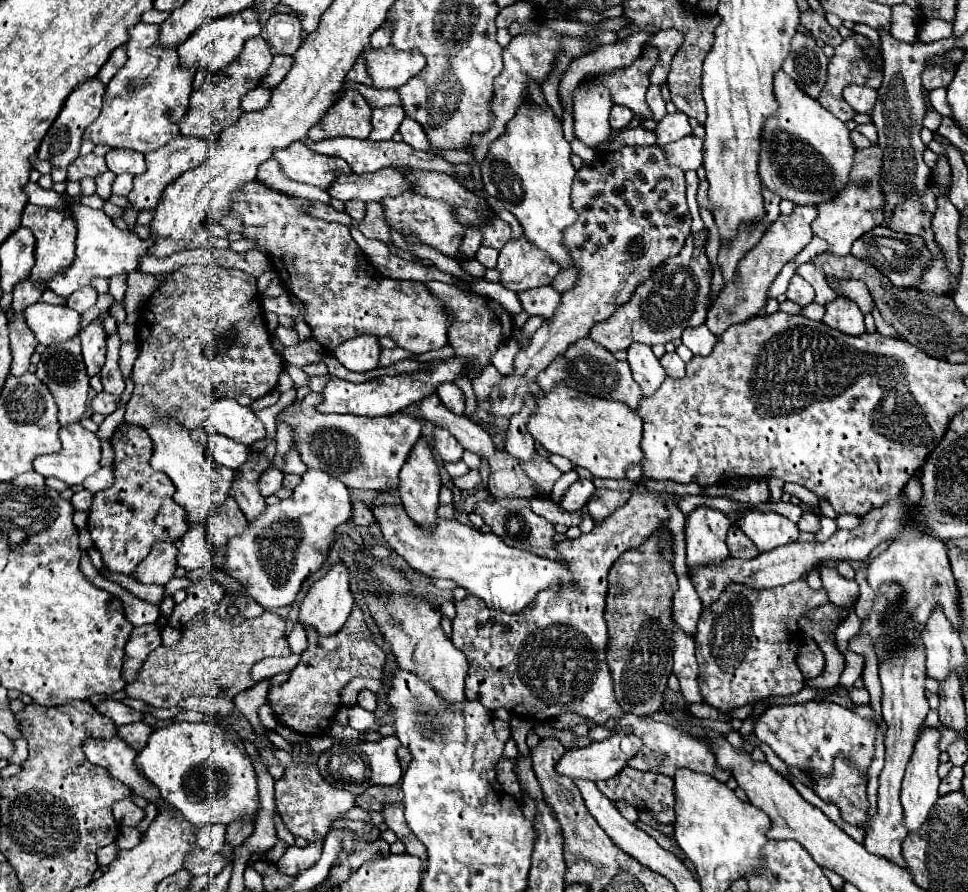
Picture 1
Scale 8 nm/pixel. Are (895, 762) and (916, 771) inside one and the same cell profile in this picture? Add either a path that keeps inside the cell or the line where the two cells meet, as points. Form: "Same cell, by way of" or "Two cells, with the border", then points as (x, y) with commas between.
Two cells, with the border (910, 833), (904, 825), (904, 808), (901, 806), (901, 784), (906, 767), (914, 752), (916, 741), (918, 741), (919, 734), (921, 734), (923, 728)

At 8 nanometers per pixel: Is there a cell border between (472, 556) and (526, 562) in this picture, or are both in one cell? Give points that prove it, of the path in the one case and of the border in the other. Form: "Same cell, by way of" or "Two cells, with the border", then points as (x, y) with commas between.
Same cell, by way of (499, 559)

